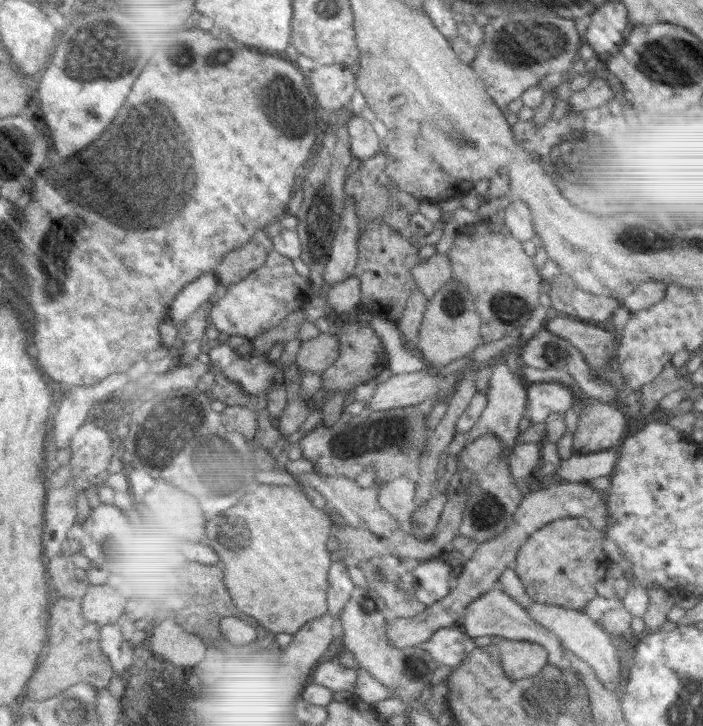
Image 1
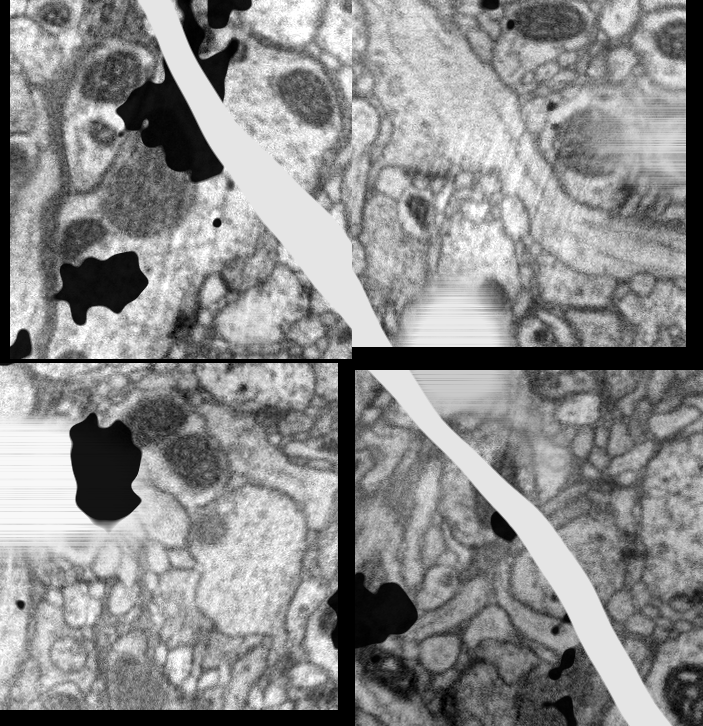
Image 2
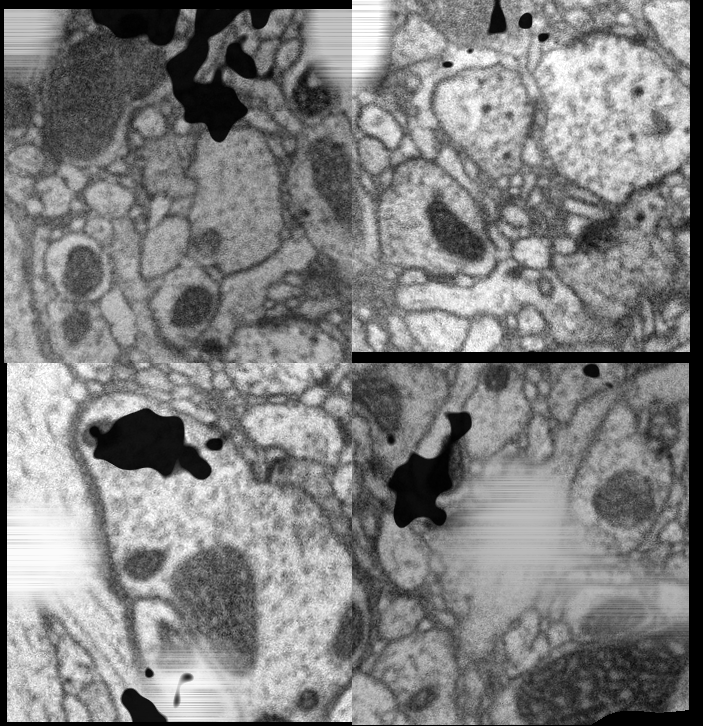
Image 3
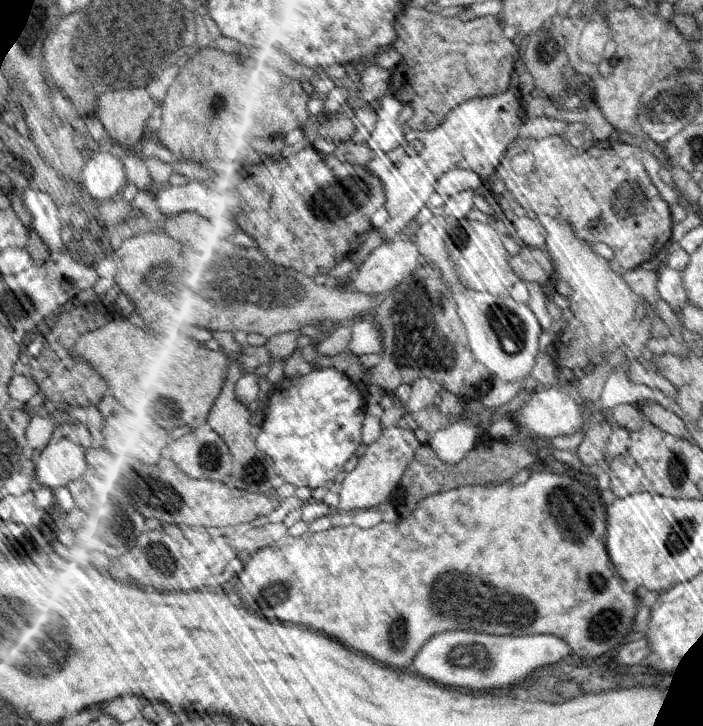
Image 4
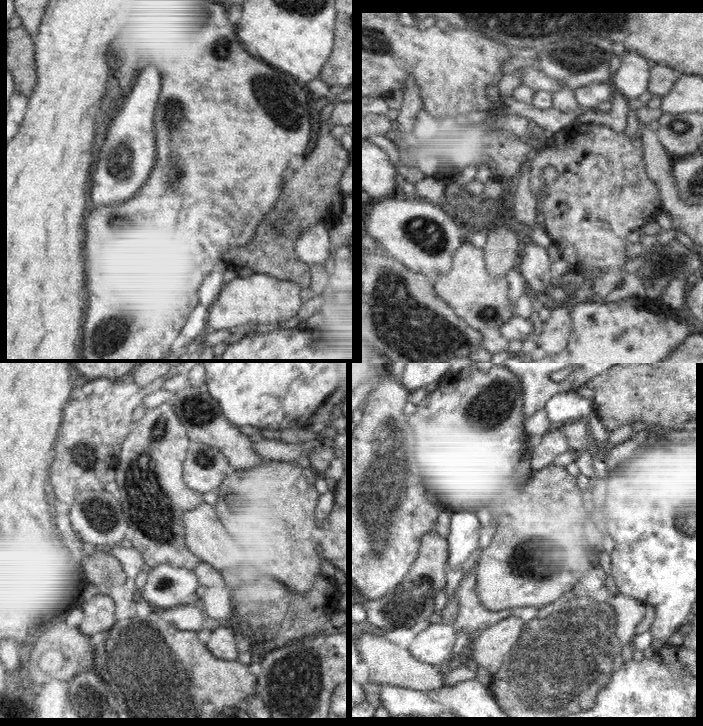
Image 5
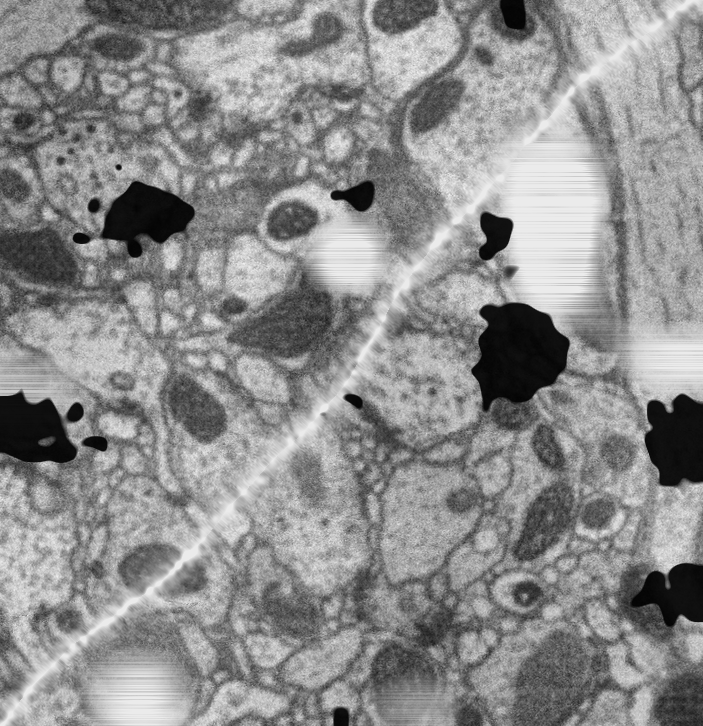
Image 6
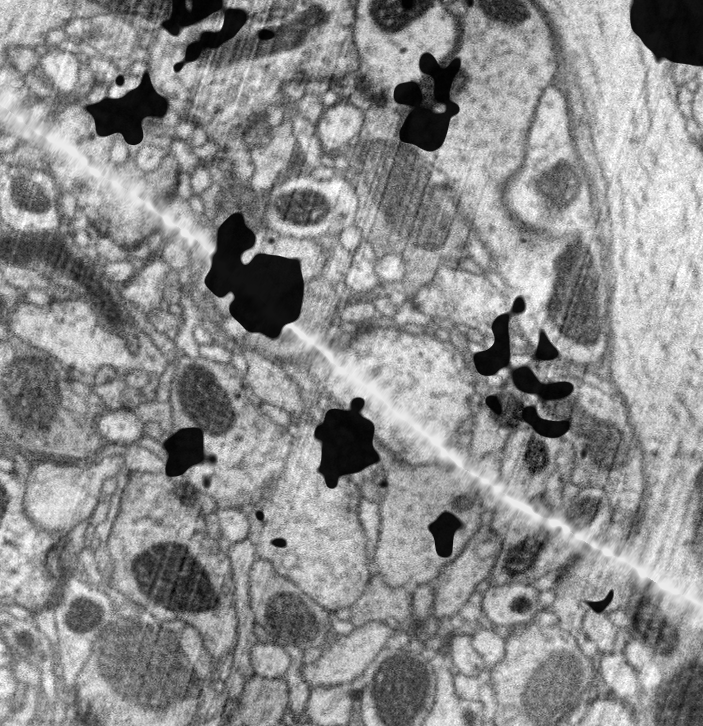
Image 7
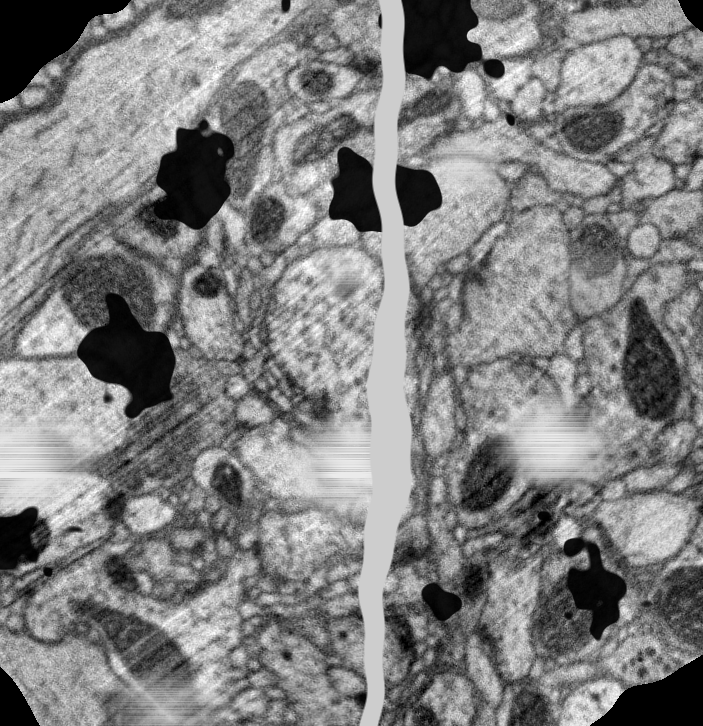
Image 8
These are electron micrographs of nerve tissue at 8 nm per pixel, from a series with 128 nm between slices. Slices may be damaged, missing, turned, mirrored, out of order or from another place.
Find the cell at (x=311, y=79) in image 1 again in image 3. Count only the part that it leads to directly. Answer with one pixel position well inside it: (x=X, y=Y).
(x=402, y=618)

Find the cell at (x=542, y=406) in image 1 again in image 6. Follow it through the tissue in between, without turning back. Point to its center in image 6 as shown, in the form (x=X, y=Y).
(x=119, y=426)

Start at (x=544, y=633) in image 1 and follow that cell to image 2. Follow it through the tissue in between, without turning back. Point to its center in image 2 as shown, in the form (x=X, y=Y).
(x=491, y=623)

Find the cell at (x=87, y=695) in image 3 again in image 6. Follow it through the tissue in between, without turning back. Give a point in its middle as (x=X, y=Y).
(x=695, y=65)

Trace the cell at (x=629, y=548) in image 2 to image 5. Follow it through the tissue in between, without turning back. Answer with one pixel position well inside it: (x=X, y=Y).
(x=538, y=551)

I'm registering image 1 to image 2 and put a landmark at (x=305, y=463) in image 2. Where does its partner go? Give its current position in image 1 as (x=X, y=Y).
(x=315, y=463)

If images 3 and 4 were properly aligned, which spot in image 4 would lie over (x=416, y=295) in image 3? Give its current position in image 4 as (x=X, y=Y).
(x=354, y=268)

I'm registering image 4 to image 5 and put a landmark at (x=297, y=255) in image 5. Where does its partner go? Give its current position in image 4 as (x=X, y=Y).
(x=433, y=450)

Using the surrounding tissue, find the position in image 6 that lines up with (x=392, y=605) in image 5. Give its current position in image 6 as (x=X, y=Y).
(x=306, y=609)

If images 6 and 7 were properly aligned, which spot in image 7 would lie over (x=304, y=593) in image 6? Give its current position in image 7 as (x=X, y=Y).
(x=306, y=602)

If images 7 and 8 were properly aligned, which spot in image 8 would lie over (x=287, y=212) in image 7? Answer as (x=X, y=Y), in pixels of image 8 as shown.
(x=251, y=502)

